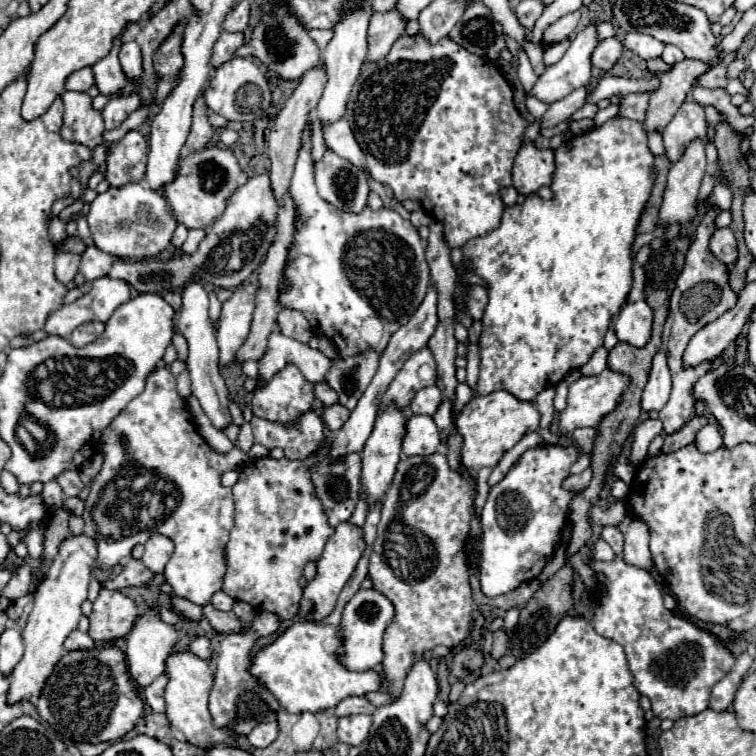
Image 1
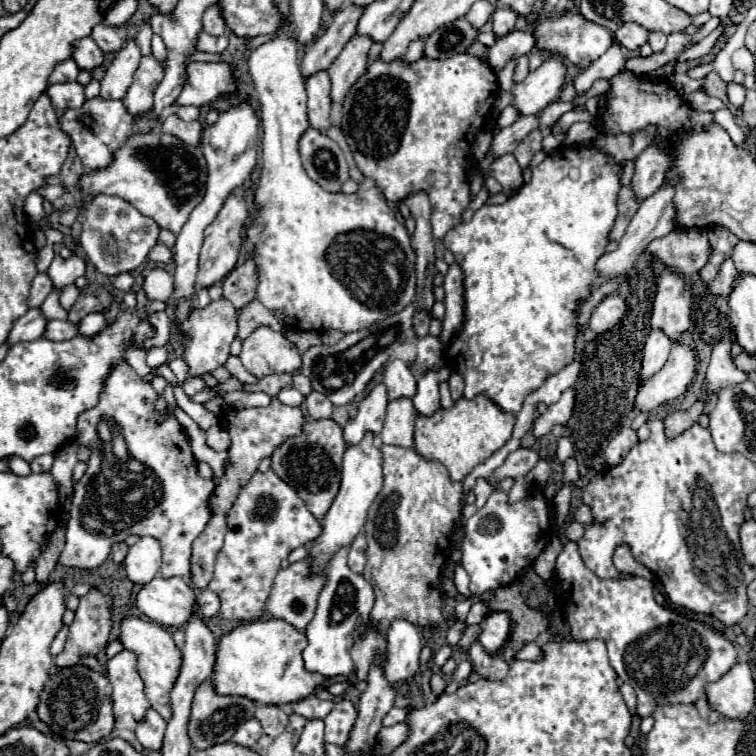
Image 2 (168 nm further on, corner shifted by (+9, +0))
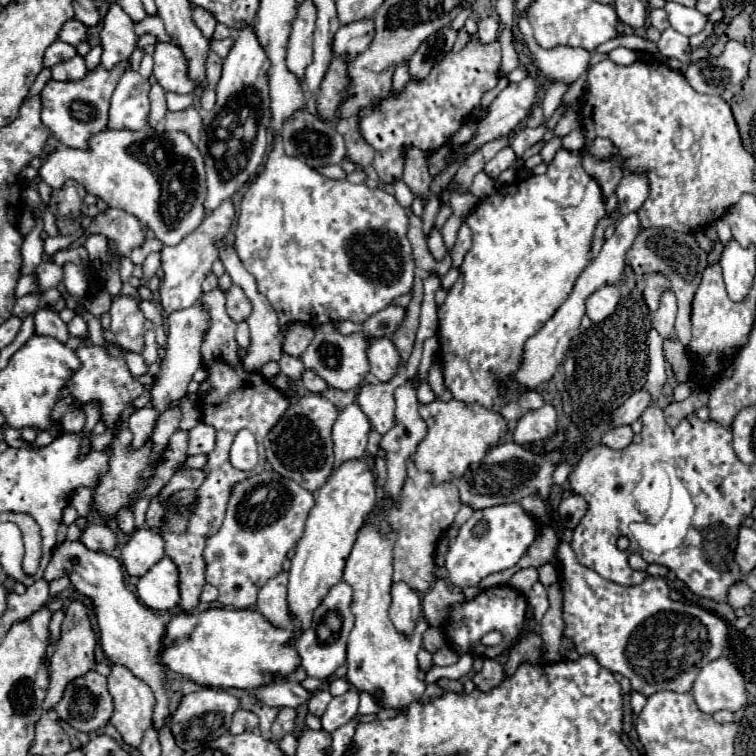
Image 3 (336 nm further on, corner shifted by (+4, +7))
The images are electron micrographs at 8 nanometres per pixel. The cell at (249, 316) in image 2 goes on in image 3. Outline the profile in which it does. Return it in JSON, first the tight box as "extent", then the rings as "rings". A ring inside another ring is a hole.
{"extent":[225,285,251,323],"rings":[[[231,285],[231,289],[225,291],[225,297],[227,297],[227,305],[225,307],[227,307],[227,313],[229,313],[229,317],[233,321],[239,323],[239,321],[243,321],[243,319],[249,317],[251,303],[247,301],[243,289],[239,289],[237,285]]]}

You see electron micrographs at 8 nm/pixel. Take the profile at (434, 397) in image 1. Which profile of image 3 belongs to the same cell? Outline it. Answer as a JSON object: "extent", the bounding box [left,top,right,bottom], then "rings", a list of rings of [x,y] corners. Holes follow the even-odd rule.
{"extent":[367,337,399,381],"rings":[[[367,337],[367,361],[379,381],[389,381],[399,369],[399,353],[387,337]]]}

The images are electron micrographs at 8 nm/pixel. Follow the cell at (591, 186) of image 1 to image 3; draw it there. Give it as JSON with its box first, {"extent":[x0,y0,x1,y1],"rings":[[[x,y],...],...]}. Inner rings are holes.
{"extent":[437,147,605,409],"rings":[[[563,147],[543,175],[499,185],[495,195],[479,201],[467,219],[473,233],[473,247],[465,255],[459,267],[461,276],[447,292],[445,303],[437,307],[443,387],[449,389],[457,401],[495,409],[495,405],[501,407],[519,397],[517,383],[511,383],[507,377],[521,365],[525,341],[555,315],[555,309],[569,297],[579,273],[589,265],[593,231],[603,217],[605,201],[599,193],[599,185],[583,171],[581,155]]]}

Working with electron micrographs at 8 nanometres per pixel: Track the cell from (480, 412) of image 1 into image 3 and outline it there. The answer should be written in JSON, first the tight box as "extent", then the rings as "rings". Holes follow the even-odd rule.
{"extent":[413,399,507,485],"rings":[[[455,399],[449,403],[433,401],[429,405],[419,405],[419,413],[429,431],[427,437],[419,443],[413,461],[419,471],[433,475],[435,485],[461,477],[471,463],[479,463],[487,449],[497,445],[499,439],[507,433],[507,421],[495,409],[485,409],[475,403],[461,403]]]}

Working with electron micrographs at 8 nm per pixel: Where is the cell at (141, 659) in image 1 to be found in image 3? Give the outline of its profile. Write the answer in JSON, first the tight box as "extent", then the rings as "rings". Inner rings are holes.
{"extent":[109,665,155,747],"rings":[[[113,665],[109,675],[109,693],[115,703],[111,725],[119,731],[123,741],[139,747],[143,733],[151,725],[155,697],[145,681],[135,677],[127,667]]]}

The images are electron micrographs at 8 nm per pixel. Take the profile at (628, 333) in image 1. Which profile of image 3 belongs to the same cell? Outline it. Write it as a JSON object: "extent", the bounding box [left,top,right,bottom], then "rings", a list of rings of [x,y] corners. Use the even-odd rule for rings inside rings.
{"extent":[585,285,619,323],"rings":[[[603,285],[595,293],[591,293],[591,297],[587,297],[585,301],[587,317],[593,323],[599,323],[615,311],[617,303],[619,303],[619,289],[615,285]]]}

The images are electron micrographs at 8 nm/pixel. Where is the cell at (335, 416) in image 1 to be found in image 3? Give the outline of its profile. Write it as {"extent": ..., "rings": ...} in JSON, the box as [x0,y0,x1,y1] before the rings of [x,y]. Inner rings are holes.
{"extent":[301,369,327,393],"rings":[[[305,369],[301,381],[303,381],[303,385],[305,385],[309,391],[313,391],[313,393],[323,393],[323,391],[327,389],[327,383],[325,383],[313,369]]]}

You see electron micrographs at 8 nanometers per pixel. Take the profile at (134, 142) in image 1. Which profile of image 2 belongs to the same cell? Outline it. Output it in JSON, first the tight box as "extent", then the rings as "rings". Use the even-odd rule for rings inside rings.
{"extent":[60,96,134,170],"rings":[[[100,96],[86,100],[78,110],[66,110],[60,118],[60,130],[70,134],[72,146],[86,170],[108,168],[110,160],[114,160],[114,152],[122,148],[122,144],[132,136],[132,126],[134,118],[130,116],[130,112],[126,112],[122,100],[104,100]]]}

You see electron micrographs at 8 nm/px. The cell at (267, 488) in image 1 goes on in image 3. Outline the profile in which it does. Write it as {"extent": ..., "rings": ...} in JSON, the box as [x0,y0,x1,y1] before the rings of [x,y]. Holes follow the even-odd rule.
{"extent":[203,471,313,609],"rings":[[[263,471],[233,487],[223,525],[207,539],[203,551],[205,579],[219,589],[217,601],[221,605],[233,609],[255,605],[259,589],[281,571],[289,549],[301,539],[313,503],[307,489],[275,471]]]}

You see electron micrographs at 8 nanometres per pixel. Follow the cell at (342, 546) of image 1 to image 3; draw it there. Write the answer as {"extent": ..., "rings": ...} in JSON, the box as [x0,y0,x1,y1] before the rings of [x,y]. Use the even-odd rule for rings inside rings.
{"extent":[257,573,295,629],"rings":[[[287,573],[269,579],[257,597],[257,611],[279,629],[295,629],[295,621],[287,609]]]}

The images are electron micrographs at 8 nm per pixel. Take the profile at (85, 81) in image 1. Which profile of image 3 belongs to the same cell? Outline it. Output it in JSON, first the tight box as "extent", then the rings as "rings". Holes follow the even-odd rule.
{"extent":[43,41,75,67],"rings":[[[53,41],[47,49],[45,49],[45,55],[43,55],[43,65],[45,67],[53,67],[57,65],[59,61],[67,61],[71,57],[75,57],[75,47],[73,45],[67,45],[63,41]]]}

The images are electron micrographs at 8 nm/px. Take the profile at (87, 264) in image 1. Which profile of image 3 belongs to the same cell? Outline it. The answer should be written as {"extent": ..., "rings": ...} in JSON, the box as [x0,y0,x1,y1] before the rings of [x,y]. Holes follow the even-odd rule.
{"extent":[35,261,63,291],"rings":[[[45,261],[35,269],[35,281],[37,281],[39,291],[57,287],[63,281],[63,269],[59,265],[55,265],[53,261]]]}

